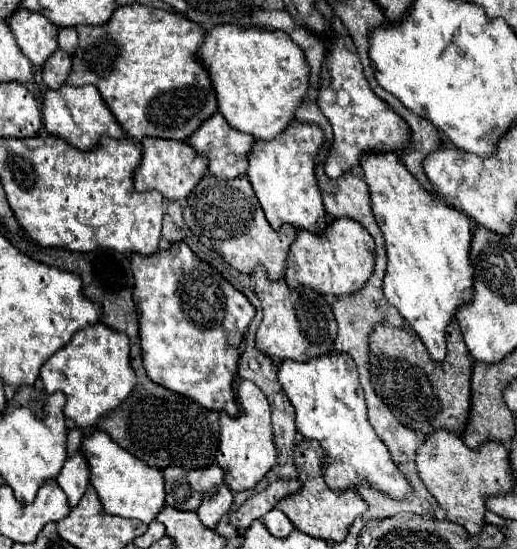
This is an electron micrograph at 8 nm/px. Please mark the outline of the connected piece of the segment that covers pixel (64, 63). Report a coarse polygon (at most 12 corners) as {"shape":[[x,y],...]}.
{"shape":[[53,52],[43,64],[43,82],[55,90],[71,72],[71,56]]}

